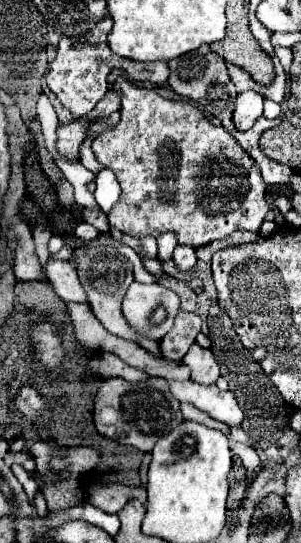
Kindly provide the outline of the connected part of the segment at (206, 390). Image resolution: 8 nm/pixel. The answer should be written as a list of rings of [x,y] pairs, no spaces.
[[[193,379],[189,381],[167,381],[171,395],[179,403],[191,403],[199,411],[205,411],[215,421],[237,427],[243,421],[243,411],[231,391],[219,391],[215,385],[201,385]]]

